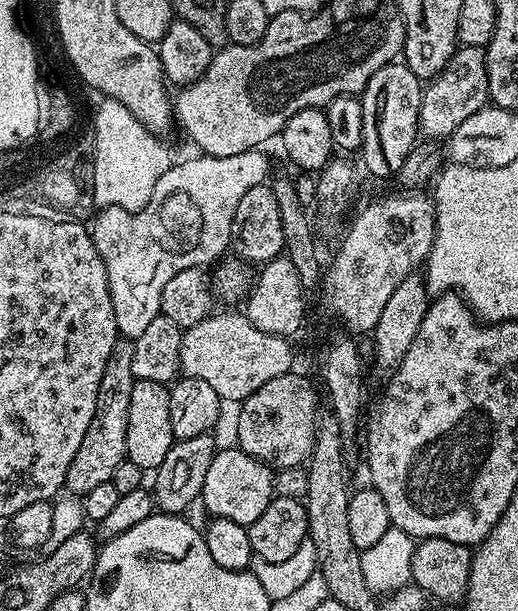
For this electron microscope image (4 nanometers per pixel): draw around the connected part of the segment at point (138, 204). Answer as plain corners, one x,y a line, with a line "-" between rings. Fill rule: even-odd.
118,100
107,102
99,113
99,146
97,147
97,169
96,169
96,187
94,191
94,200
96,206
103,208
105,206
117,206
123,210
140,210
150,200
154,192
154,184
166,176
166,172
174,165
174,157
163,146
161,139
152,134
141,124
138,119

